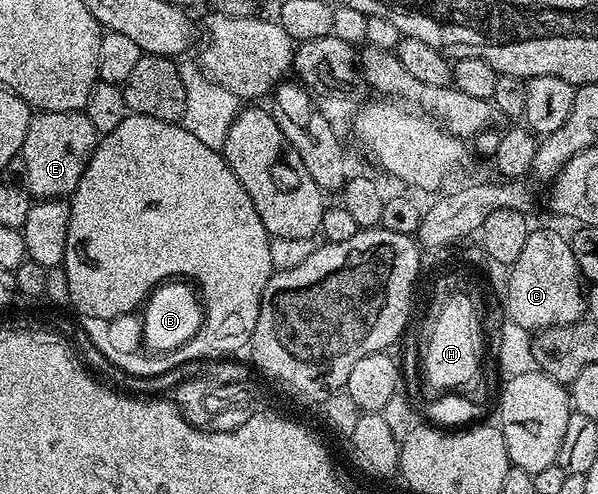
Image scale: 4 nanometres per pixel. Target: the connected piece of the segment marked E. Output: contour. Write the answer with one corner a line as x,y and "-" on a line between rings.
43,111
34,114
27,125
27,137
23,141
19,156
25,163
25,185
30,196
42,199
72,196
74,189
79,185
79,177
83,177
83,169
87,169
98,142
99,136
95,125
91,125
84,111

